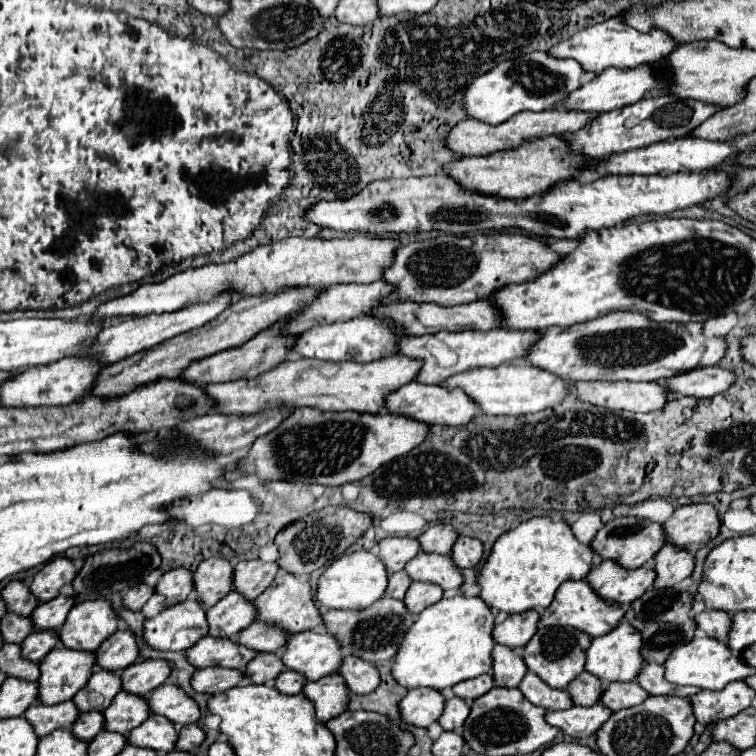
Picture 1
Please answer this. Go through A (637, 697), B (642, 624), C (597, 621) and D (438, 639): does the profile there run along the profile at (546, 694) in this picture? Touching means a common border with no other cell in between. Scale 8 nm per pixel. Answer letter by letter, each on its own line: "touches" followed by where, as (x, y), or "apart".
A: apart
B: apart
C: apart
D: apart

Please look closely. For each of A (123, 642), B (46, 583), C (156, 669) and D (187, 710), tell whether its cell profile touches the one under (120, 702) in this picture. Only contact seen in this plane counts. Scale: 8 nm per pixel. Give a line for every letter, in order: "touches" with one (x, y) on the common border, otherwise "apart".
A: apart
B: apart
C: touches (133, 693)
D: touches (148, 704)

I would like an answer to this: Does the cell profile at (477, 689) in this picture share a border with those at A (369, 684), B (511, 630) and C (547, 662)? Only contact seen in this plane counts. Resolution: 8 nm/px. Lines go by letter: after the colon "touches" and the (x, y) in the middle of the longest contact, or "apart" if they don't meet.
A: apart
B: apart
C: apart

